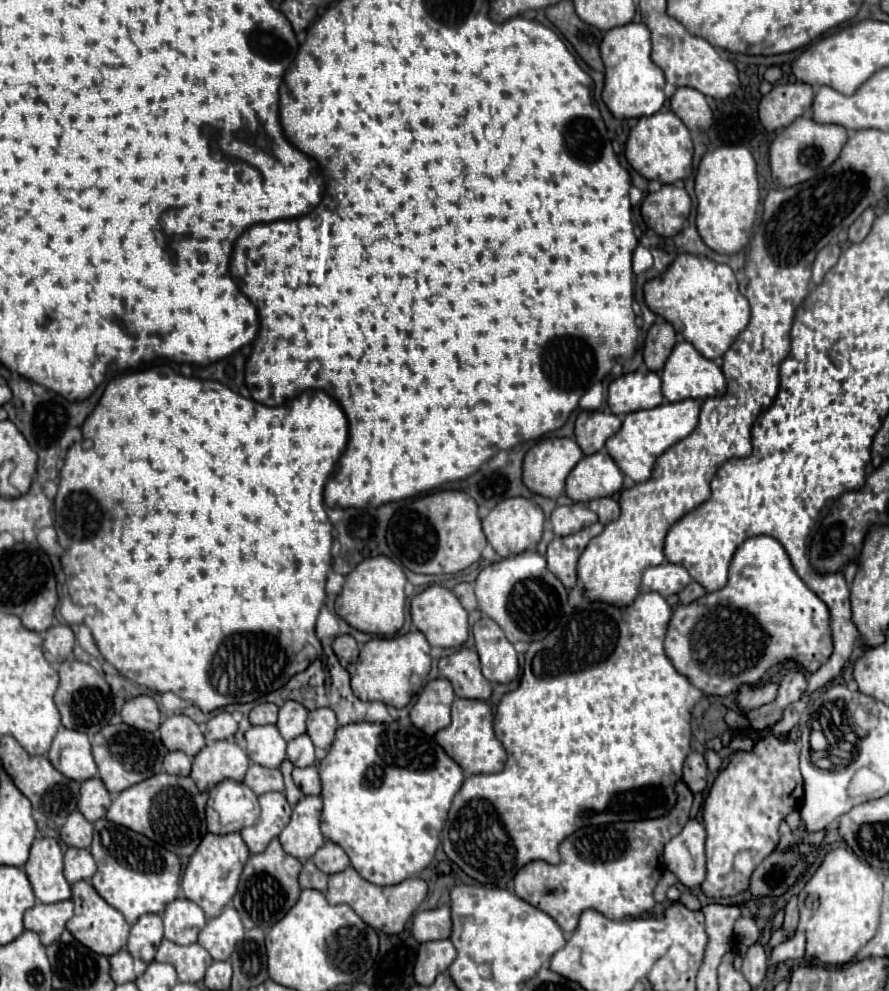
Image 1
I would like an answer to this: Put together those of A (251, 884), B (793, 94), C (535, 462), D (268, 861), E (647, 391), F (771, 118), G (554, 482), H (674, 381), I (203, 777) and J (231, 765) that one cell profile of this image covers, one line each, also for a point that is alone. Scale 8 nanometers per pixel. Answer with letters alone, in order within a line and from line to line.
A D
B F
C G
E
H
I J

